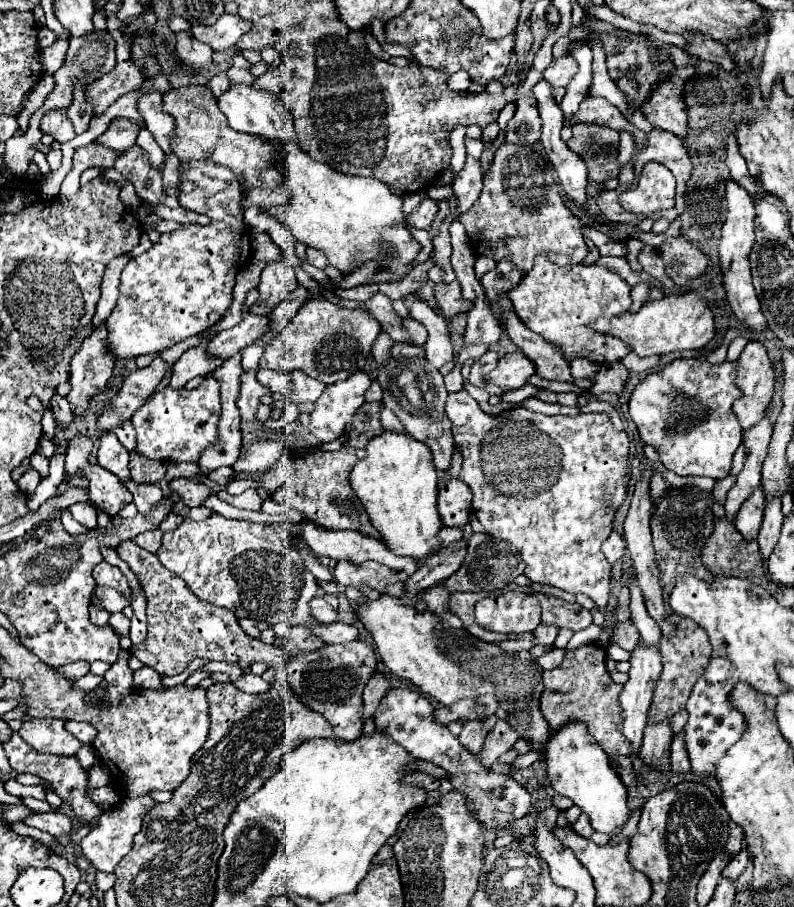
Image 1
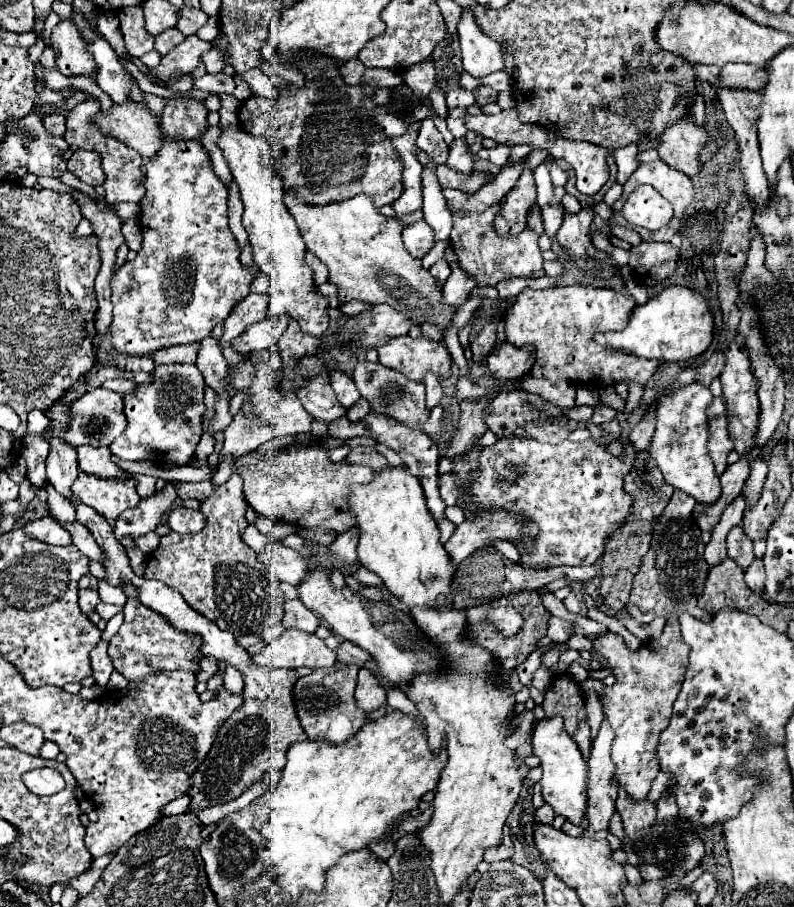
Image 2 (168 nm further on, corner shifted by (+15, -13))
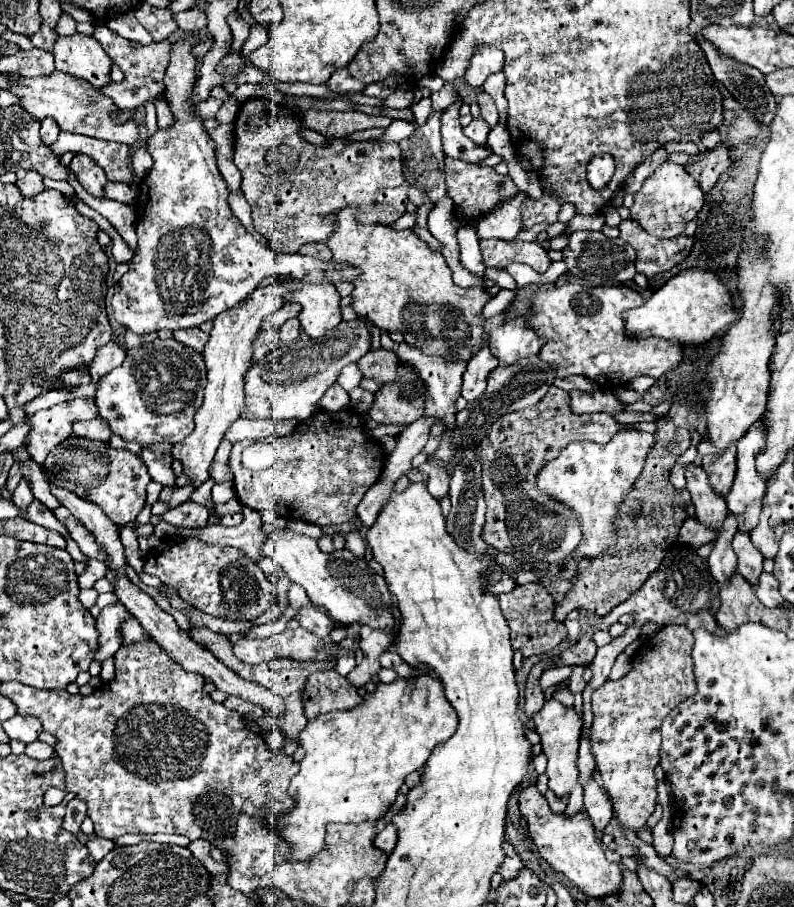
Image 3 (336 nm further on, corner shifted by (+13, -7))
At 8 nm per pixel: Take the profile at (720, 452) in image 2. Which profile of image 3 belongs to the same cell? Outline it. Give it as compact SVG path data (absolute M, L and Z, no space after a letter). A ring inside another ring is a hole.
M721 453L715 461L707 463L705 467L709 471L709 481L713 489L721 495L727 495L735 479L735 453Z

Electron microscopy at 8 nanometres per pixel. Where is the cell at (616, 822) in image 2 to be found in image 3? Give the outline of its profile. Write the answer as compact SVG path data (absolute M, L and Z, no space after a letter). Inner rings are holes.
M667 625L651 639L635 659L631 671L619 681L605 681L593 693L591 745L603 785L611 797L617 823L625 831L645 827L657 803L657 779L653 769L659 763L661 723L673 707L695 693L691 645L693 635L685 625Z

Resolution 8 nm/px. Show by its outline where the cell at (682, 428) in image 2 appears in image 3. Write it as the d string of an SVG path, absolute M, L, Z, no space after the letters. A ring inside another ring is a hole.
M689 463L685 469L685 477L687 477L687 491L691 493L691 499L695 505L695 517L703 525L719 529L727 515L725 497L719 497L719 493L711 489L709 475L703 467Z

